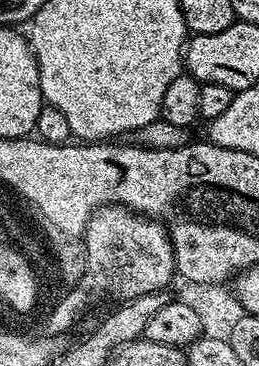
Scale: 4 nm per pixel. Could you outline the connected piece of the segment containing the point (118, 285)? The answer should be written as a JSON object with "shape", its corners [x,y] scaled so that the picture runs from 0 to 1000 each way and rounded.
{"shape":[[[413,557],[375,571],[332,609],[324,675],[332,683],[328,773],[351,776],[355,806],[440,820],[425,825],[506,820],[541,814],[541,803],[587,803],[653,790],[656,762],[676,762],[672,686],[656,645],[641,634],[641,615],[575,590],[521,585],[498,568]]]}

